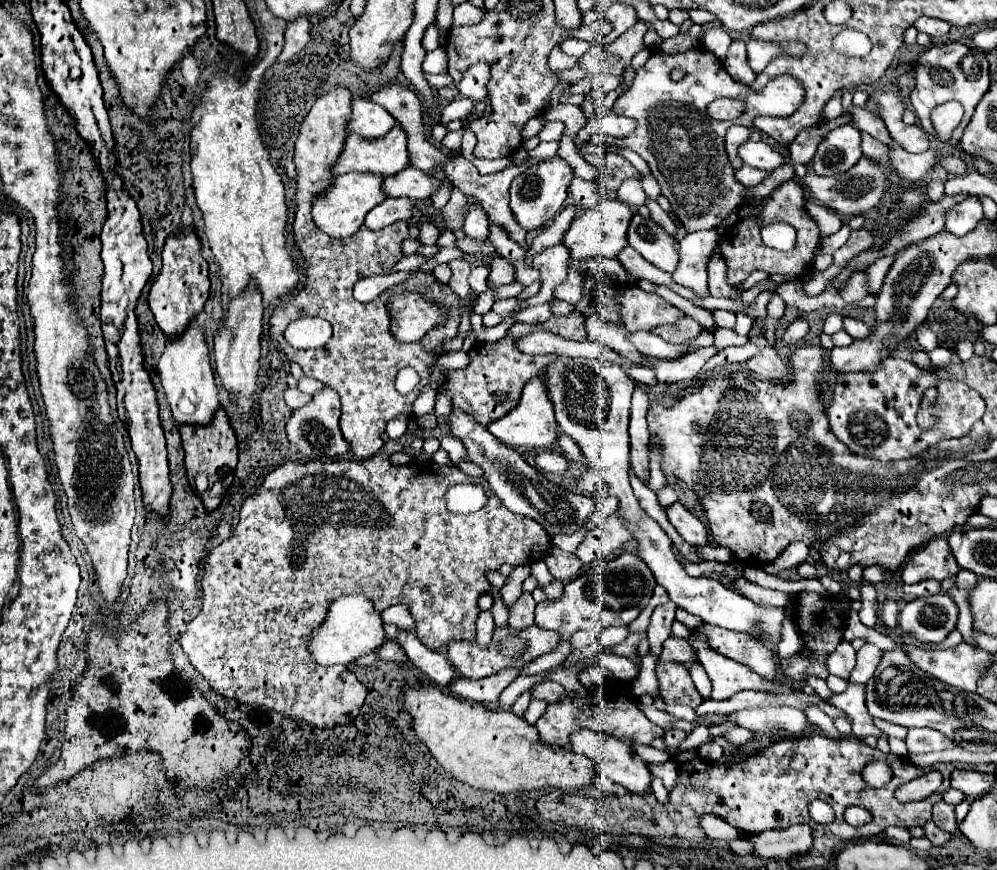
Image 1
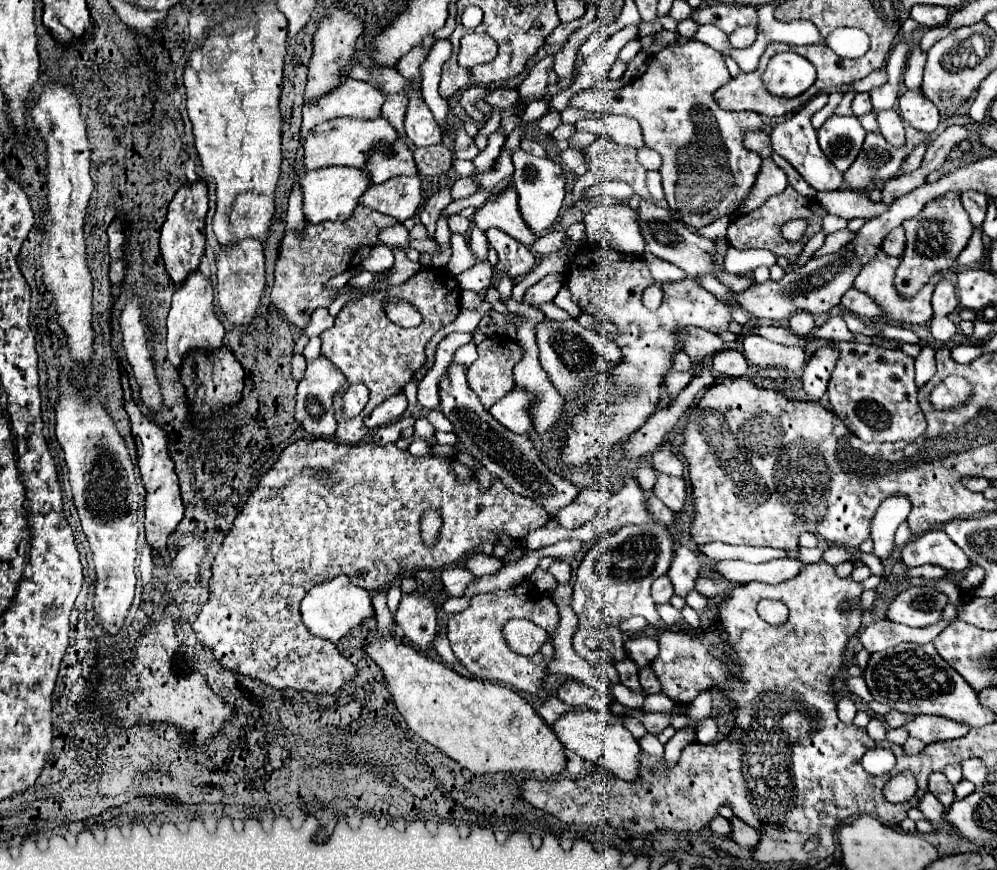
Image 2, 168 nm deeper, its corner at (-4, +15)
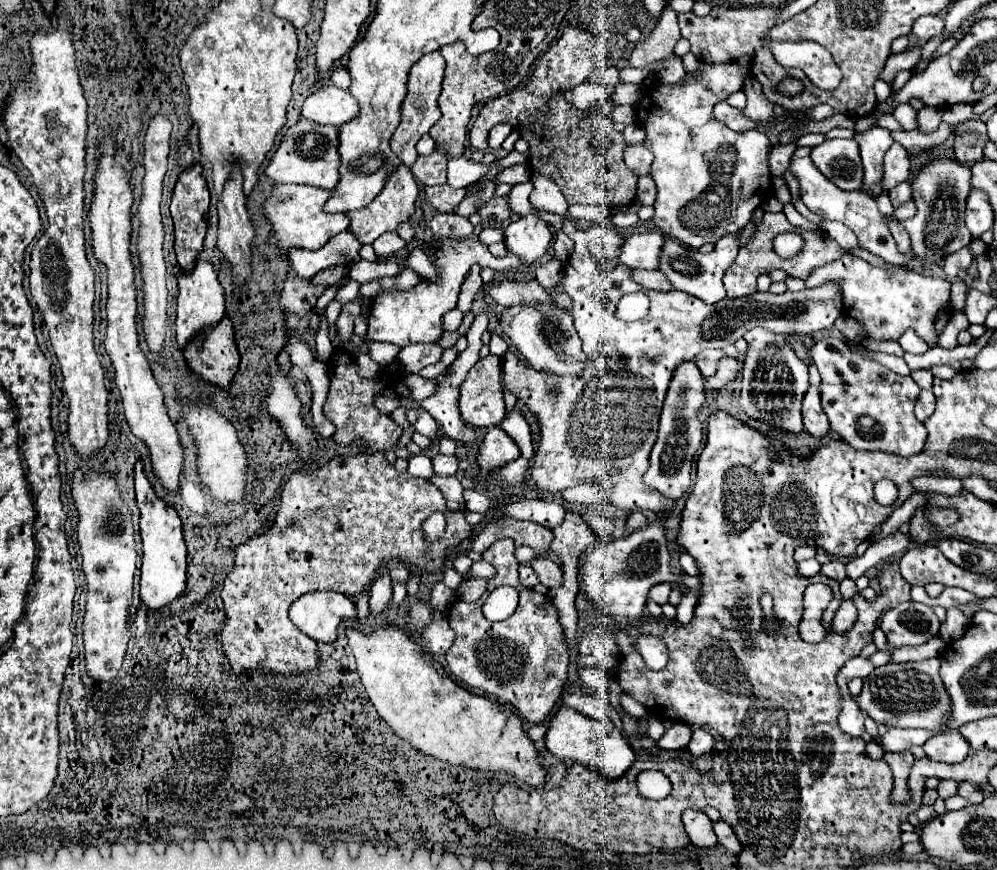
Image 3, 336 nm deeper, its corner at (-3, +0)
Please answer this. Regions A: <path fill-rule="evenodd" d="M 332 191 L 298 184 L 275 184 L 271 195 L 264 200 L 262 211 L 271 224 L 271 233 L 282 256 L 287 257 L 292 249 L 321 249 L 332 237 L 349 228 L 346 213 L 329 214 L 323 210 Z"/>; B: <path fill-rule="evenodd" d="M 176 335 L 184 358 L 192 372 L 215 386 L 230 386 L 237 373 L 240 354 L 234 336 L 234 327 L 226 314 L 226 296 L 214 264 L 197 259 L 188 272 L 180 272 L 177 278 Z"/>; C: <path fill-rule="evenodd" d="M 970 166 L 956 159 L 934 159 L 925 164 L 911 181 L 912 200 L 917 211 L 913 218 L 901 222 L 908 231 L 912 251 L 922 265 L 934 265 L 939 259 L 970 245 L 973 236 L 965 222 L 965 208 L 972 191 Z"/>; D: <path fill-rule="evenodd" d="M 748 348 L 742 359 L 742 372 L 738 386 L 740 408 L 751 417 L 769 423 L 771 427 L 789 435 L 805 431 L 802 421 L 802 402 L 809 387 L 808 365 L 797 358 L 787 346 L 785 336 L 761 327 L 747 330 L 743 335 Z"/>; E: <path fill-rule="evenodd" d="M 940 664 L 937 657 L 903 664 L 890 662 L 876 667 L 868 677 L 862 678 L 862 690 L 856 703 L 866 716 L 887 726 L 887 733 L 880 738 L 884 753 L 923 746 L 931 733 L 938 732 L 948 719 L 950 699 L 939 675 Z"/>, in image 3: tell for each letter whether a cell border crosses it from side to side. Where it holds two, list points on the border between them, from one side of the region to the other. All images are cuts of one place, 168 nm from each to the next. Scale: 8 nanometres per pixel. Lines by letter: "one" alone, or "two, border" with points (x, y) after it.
A: one
B: two, border (226, 314), (214, 325), (209, 325), (200, 330), (184, 348)
C: one
D: one
E: two, border (888, 728), (891, 726), (903, 728), (918, 727), (925, 728), (930, 733)

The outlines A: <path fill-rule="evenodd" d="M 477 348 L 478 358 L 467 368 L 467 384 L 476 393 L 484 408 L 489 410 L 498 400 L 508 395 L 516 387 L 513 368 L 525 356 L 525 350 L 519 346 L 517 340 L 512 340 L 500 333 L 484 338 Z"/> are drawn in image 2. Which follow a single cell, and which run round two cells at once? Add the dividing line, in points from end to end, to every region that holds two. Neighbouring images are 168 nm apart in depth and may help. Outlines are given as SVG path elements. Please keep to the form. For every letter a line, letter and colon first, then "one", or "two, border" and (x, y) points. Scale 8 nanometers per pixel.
A: one

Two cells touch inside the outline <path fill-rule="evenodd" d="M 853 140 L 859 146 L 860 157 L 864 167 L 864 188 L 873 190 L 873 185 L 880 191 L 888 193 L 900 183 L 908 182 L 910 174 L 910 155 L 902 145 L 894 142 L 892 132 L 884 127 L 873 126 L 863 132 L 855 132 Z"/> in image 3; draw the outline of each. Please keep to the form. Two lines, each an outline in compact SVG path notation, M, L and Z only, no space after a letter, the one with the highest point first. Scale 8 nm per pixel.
M873 126L863 132L855 132L853 140L859 146L860 157L864 167L864 188L879 188L883 179L883 162L885 153L894 143L892 132L884 127Z
M898 142L891 144L884 156L883 179L879 189L888 193L900 183L908 182L910 174L910 155Z

